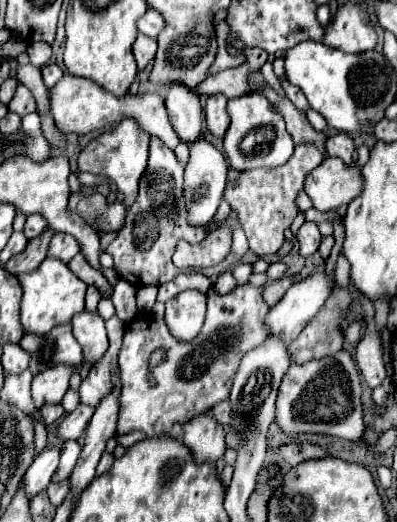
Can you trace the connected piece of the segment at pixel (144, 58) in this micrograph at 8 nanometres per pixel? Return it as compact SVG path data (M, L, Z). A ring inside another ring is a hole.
M142 33L138 35L136 43L134 43L134 57L138 63L138 71L142 71L156 55L156 41L152 41L150 37L142 37Z

